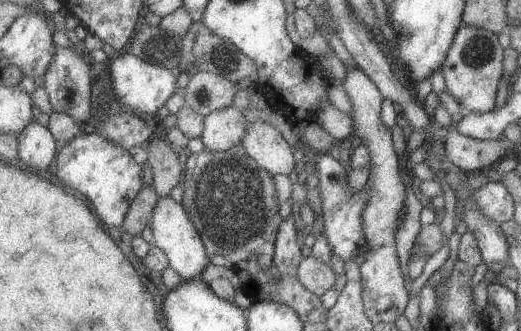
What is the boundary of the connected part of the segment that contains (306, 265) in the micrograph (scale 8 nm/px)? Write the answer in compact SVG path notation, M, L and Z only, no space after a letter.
M310 255L301 261L298 277L311 292L322 297L332 288L334 275L329 263Z

